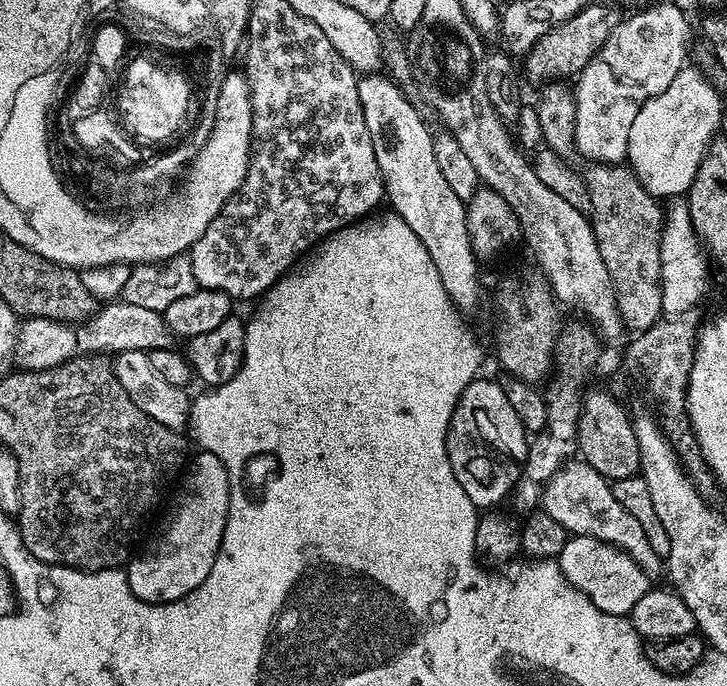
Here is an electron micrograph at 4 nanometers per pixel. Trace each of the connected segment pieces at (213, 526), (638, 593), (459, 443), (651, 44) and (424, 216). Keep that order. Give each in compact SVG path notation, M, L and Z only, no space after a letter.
M203 450L197 453L192 460L192 472L183 473L184 481L172 504L176 512L169 514L164 524L165 533L158 533L148 552L133 555L126 565L130 590L147 604L166 604L198 590L198 586L206 582L214 558L218 558L226 518L232 506L230 473L217 456Z
M569 535L566 546L560 552L558 563L562 574L579 590L584 592L598 610L615 616L628 616L638 606L638 598L652 591L653 577L630 554L613 544L589 536Z
M477 378L462 390L452 421L448 423L448 457L454 478L466 490L466 498L480 510L492 510L513 495L528 457L529 433L495 380Z
M656 4L645 12L636 12L632 17L621 19L618 26L606 38L602 50L575 77L574 95L576 97L576 138L575 151L585 156L585 161L598 164L618 164L627 161L630 126L638 118L638 110L650 98L662 94L674 78L689 63L688 47L692 44L692 24L688 16L676 4Z
M364 74L357 79L358 98L364 107L366 130L370 130L370 142L374 142L374 158L378 158L378 170L384 179L384 194L387 203L392 203L391 211L401 216L418 234L422 246L434 258L434 266L438 266L438 278L442 278L442 286L446 294L450 294L452 305L460 309L461 313L468 311L480 300L480 268L476 259L470 234L468 233L468 209L466 201L458 198L454 190L446 183L442 170L434 158L433 133L428 132L420 112L408 101L409 97L398 87L395 80L384 74Z

